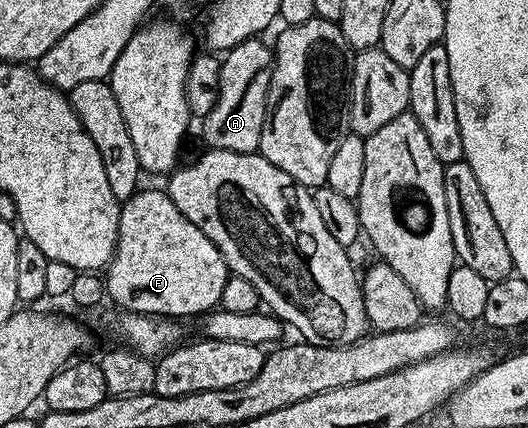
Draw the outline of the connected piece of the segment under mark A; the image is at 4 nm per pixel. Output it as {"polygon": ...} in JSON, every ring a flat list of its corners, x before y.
{"polygon":[[262,39,241,41,222,57,220,95,216,107,201,122,202,137,210,149,257,153,266,122,266,104,274,70,274,50]]}

